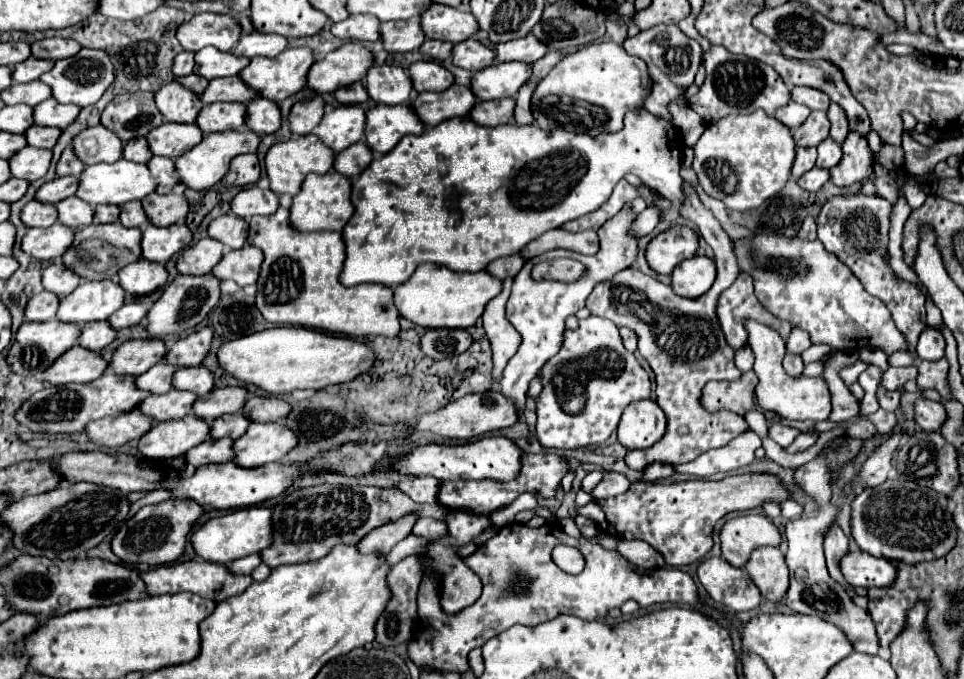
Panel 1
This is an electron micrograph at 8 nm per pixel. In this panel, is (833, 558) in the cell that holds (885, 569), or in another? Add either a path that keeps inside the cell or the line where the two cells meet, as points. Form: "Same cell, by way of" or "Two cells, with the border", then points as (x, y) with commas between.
Two cells, with the border (848, 552), (848, 554), (845, 554), (845, 557), (840, 561), (840, 569), (843, 573), (844, 579), (848, 581), (848, 583), (850, 583), (853, 590)

